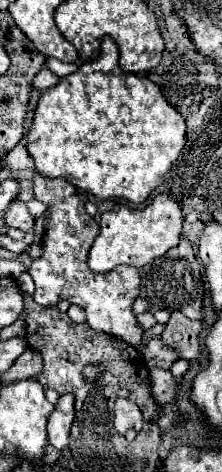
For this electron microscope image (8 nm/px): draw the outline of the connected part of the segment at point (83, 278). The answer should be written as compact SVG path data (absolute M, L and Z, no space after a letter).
M38 173L32 179L32 191L34 197L48 207L50 213L48 227L42 239L42 255L36 257L28 269L36 283L36 303L42 307L54 307L58 305L58 301L66 299L68 303L74 303L86 311L86 321L92 329L120 337L136 347L148 367L170 369L170 365L180 359L180 353L176 353L176 349L168 349L168 345L164 345L160 337L152 337L146 345L142 345L144 329L138 325L136 313L132 311L132 303L140 293L140 271L130 265L120 265L114 271L100 275L88 269L88 249L96 239L96 233L100 233L100 227L86 213L84 201L80 199L76 187L64 179L48 179Z

